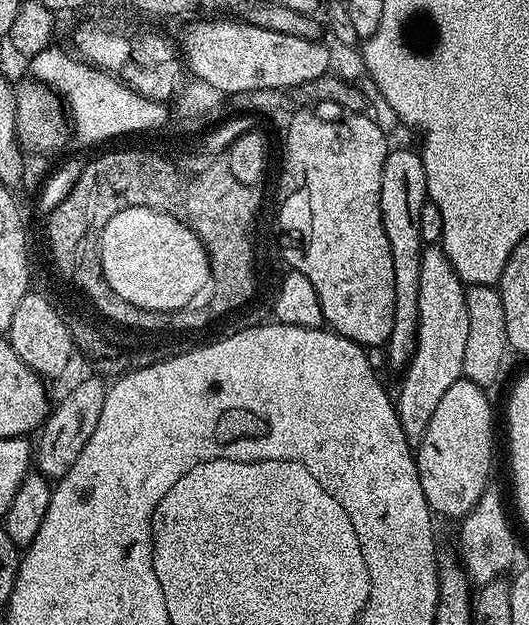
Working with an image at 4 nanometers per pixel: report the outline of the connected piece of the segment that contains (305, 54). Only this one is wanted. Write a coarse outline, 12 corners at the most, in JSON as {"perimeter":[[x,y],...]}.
{"perimeter":[[230,17],[186,28],[187,70],[224,97],[329,74],[327,42]]}

